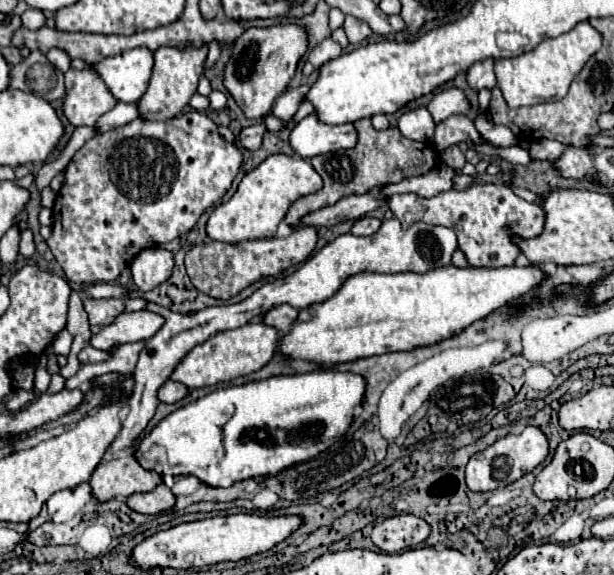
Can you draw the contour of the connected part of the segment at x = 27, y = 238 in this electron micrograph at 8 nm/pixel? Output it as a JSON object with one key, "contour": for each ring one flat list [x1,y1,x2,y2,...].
{"contour":[[23,230,23,232,21,232,19,252,21,252,25,258,31,258,31,256,35,254,35,242,33,242,33,234,31,234,31,230]]}

